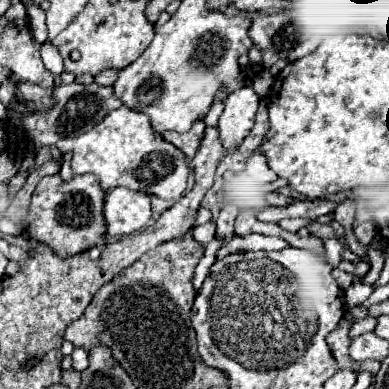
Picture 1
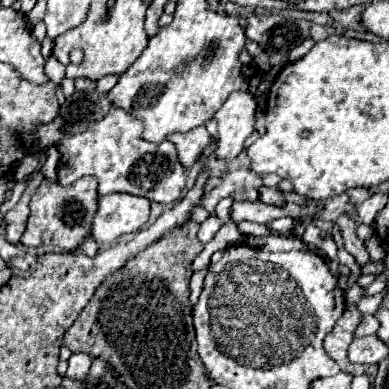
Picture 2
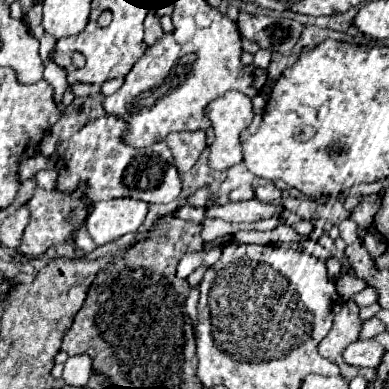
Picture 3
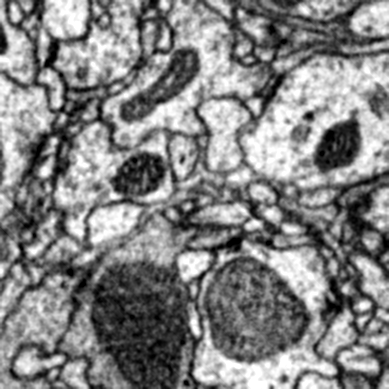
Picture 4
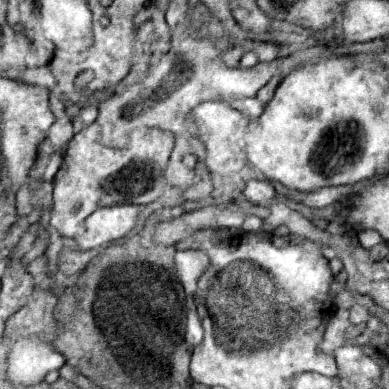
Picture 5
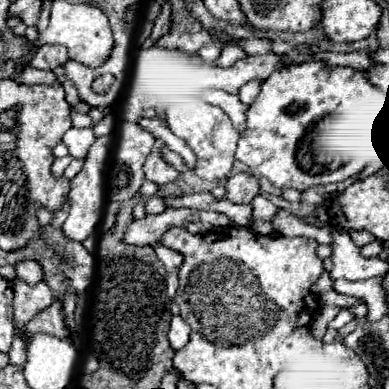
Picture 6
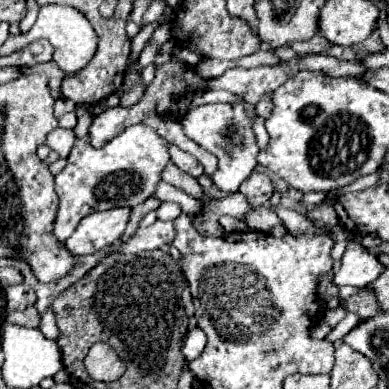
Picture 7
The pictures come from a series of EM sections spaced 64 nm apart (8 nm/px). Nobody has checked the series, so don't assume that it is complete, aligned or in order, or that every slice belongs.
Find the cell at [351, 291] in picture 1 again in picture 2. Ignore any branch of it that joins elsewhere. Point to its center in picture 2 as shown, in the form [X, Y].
[355, 294]

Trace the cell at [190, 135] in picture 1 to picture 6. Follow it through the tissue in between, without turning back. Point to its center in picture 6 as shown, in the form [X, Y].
[159, 171]

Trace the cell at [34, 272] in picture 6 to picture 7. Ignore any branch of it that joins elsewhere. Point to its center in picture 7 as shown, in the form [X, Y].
[8, 276]

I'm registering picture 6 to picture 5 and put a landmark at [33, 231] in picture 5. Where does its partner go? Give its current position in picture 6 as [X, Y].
[44, 233]

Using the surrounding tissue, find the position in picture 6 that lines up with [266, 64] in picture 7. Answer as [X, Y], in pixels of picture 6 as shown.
[248, 60]

